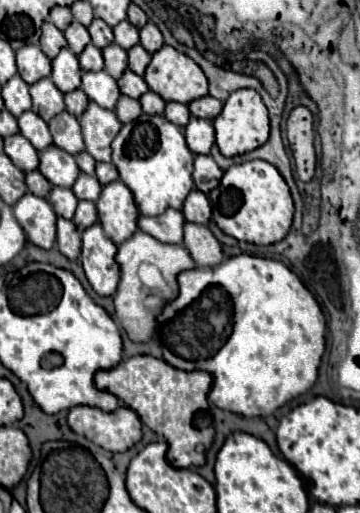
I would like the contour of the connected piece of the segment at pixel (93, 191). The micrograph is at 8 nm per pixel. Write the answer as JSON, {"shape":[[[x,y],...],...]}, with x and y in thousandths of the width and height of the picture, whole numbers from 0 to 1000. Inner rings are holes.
{"shape":[[[225,337],[203,361],[203,376],[219,384],[219,388],[242,388],[242,392],[269,392],[275,380],[281,380],[281,357],[269,353],[269,345],[253,345],[253,341],[236,341]]]}

